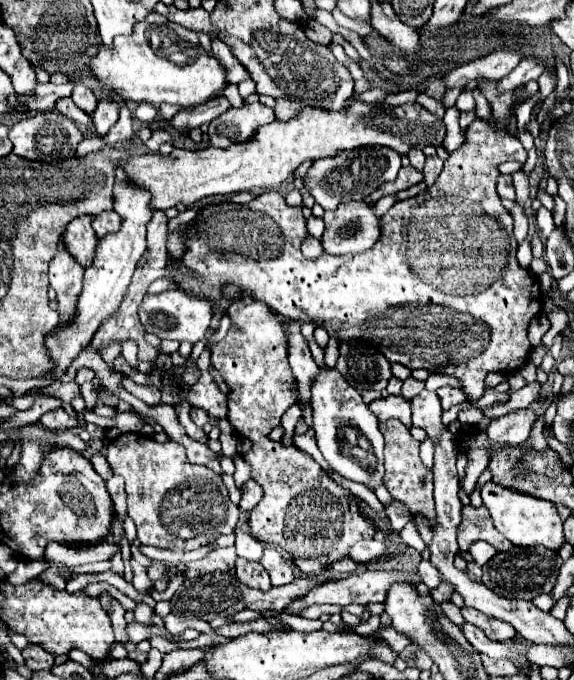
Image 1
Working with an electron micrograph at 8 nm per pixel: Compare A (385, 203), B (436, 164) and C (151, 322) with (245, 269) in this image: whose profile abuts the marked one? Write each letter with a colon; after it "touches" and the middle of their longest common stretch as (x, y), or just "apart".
A: touches (389, 208)
B: touches (437, 176)
C: touches (193, 296)

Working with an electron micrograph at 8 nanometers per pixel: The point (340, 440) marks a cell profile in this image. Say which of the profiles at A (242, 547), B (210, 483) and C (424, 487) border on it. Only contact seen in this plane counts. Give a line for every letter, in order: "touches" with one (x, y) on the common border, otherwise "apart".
A: apart
B: apart
C: touches (382, 451)

